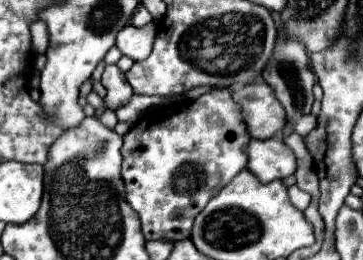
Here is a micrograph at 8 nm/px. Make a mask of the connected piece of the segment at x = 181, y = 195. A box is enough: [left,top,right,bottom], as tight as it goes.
[121,90,251,240]

